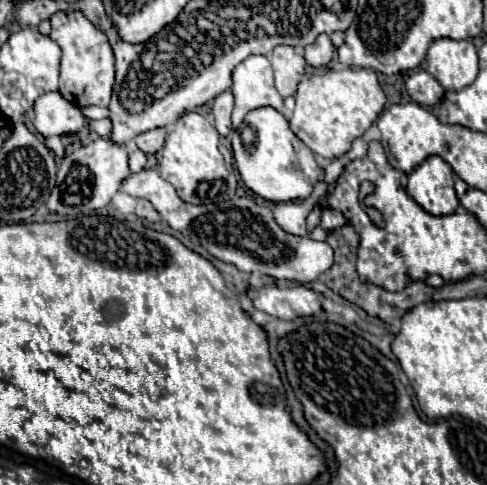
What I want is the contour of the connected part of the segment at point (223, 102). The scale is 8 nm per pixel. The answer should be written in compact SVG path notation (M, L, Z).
M230 91L220 93L214 103L212 103L212 113L214 113L214 125L218 129L218 133L222 137L228 137L232 131L232 123L230 123L230 115L234 109L234 97Z

